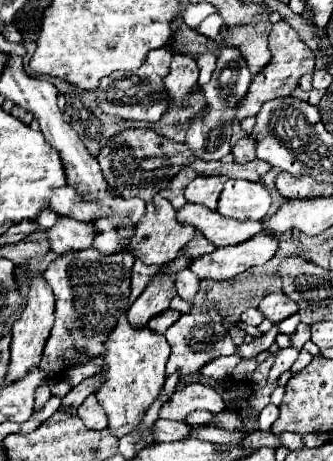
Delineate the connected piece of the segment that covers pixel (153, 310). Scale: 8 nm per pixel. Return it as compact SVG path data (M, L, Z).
M181 254L179 258L175 258L173 262L169 262L167 266L161 268L163 274L155 276L153 282L147 286L147 290L131 304L131 308L127 312L127 320L131 322L131 326L147 326L147 322L155 314L169 310L169 302L177 292L173 286L173 276L179 270L187 268L189 264L191 264L191 258Z

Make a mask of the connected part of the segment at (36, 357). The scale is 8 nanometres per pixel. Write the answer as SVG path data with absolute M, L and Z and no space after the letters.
M35 276L33 284L27 294L27 304L23 308L21 318L13 324L13 340L11 340L11 362L9 362L9 372L7 372L7 382L17 382L27 370L33 370L39 366L41 356L43 356L43 346L47 342L47 334L51 332L53 326L53 312L55 312L55 298L51 288L47 286L43 276Z

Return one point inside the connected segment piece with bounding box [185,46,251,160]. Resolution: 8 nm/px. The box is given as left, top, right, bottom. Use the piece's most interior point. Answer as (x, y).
(208, 137)

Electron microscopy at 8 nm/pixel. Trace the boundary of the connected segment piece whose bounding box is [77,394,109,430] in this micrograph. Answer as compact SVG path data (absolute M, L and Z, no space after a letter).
M91 394L91 398L87 398L83 402L83 406L77 408L77 414L79 418L91 428L91 430L105 430L109 426L107 422L107 416L103 414L103 408L99 406L95 394Z

